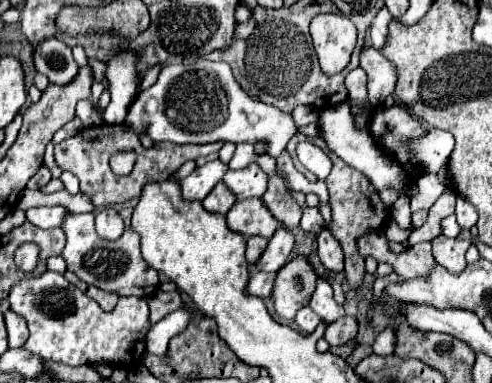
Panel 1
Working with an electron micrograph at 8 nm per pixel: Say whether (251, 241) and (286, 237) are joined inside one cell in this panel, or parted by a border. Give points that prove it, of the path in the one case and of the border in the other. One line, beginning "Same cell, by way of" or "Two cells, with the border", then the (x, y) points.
Two cells, with the border (251, 267), (257, 261), (259, 261), (260, 256), (264, 253), (265, 247), (267, 246), (269, 239)

